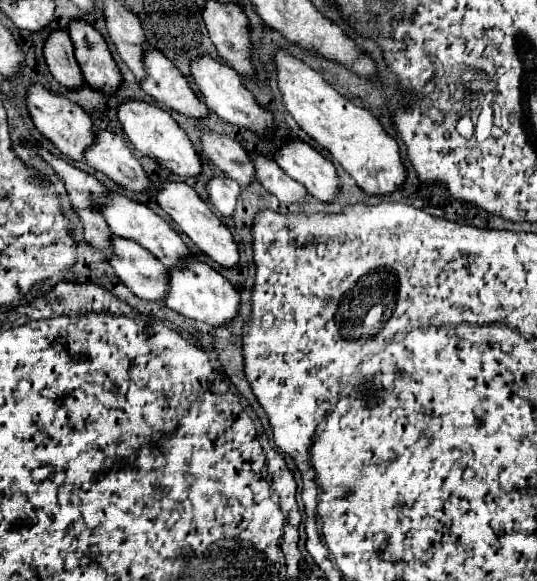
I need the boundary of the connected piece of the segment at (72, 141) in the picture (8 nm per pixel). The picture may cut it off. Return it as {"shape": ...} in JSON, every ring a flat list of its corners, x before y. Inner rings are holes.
{"shape":[[32,82,26,90,26,108,30,112,30,118,40,134,44,134,62,154,70,156,72,160,82,160,82,152,92,142,92,120,86,116,86,112,72,100,68,100,62,94,50,92,40,82]]}

